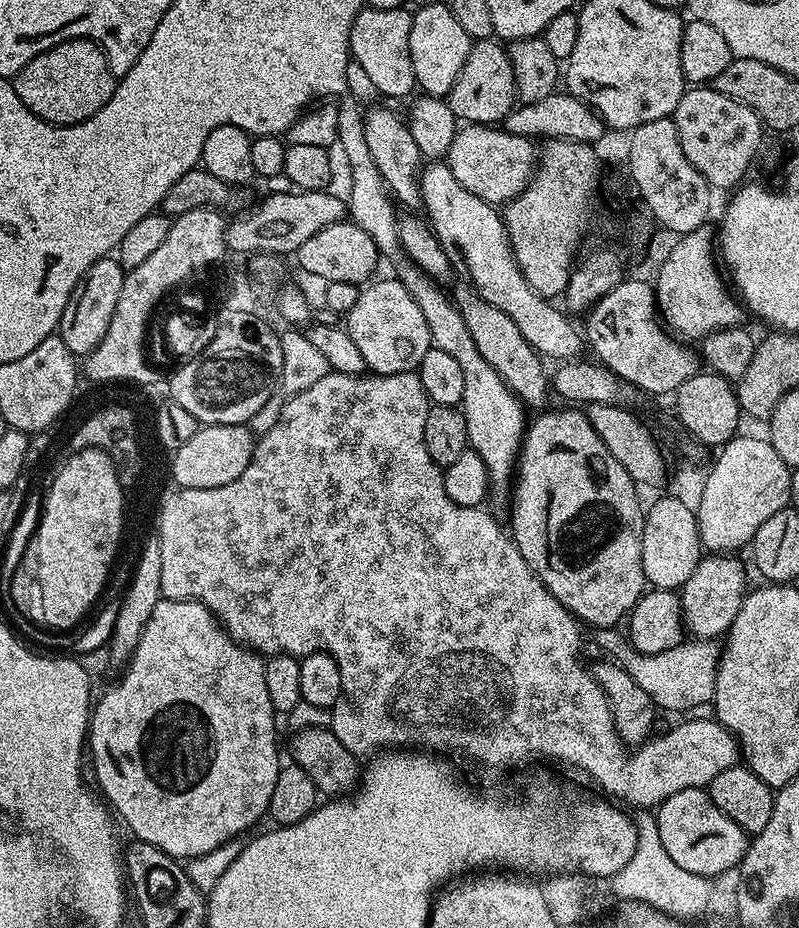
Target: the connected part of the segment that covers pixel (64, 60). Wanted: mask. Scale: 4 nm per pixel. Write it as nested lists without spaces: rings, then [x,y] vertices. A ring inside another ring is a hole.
[[[86,39],[64,40],[55,44],[50,50],[40,52],[12,78],[13,88],[22,104],[36,117],[42,118],[48,124],[64,127],[80,124],[102,108],[113,97],[118,78],[110,70],[106,62],[105,52],[96,41]]]

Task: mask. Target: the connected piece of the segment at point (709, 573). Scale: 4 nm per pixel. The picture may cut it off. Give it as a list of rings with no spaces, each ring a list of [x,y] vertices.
[[[708,554],[698,562],[694,574],[679,589],[680,609],[689,637],[715,641],[727,633],[728,627],[738,618],[738,610],[746,595],[744,568],[732,554]]]

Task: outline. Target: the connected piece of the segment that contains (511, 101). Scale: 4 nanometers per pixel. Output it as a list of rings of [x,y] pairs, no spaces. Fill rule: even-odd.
[[[499,39],[477,40],[447,94],[447,102],[457,121],[464,124],[499,125],[517,107],[518,93],[507,47]]]

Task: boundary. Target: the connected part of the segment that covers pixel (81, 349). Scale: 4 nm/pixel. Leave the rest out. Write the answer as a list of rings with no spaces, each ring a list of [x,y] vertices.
[[[105,258],[94,262],[78,286],[74,286],[74,294],[70,294],[70,302],[66,302],[66,310],[60,319],[58,334],[77,358],[87,357],[102,342],[114,318],[114,306],[118,306],[118,294],[122,294],[125,275],[126,269],[120,265],[119,259]]]

